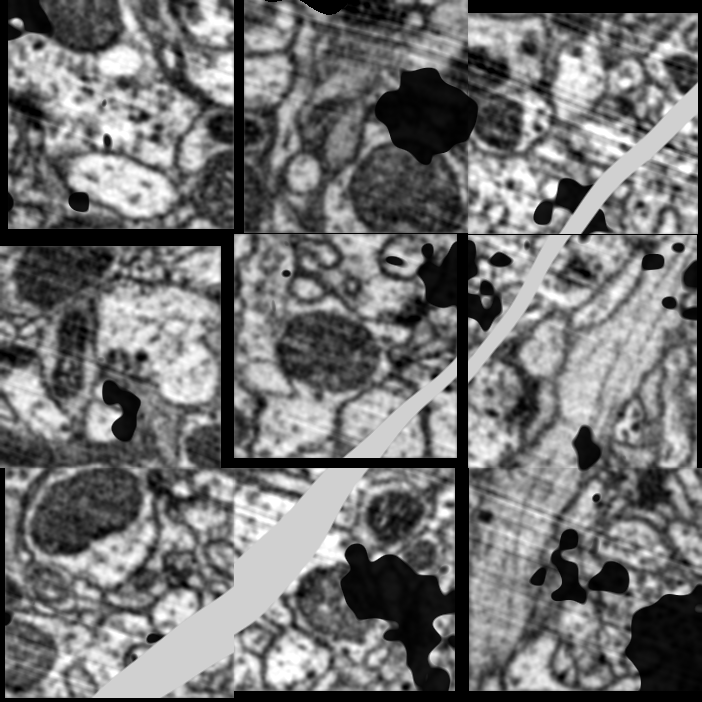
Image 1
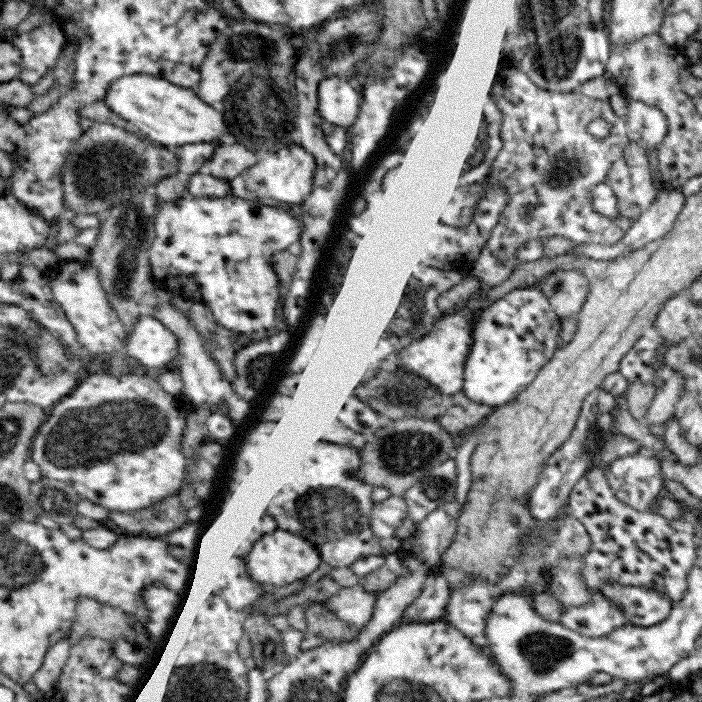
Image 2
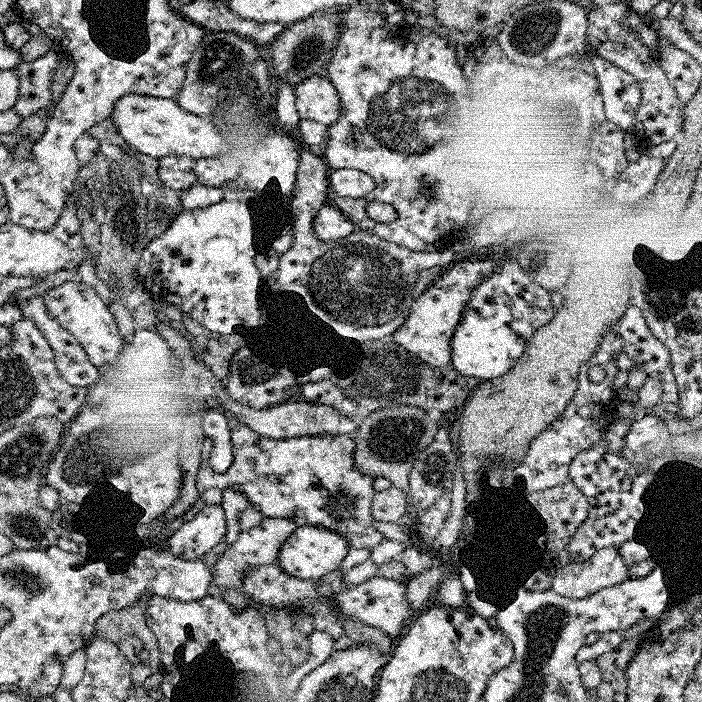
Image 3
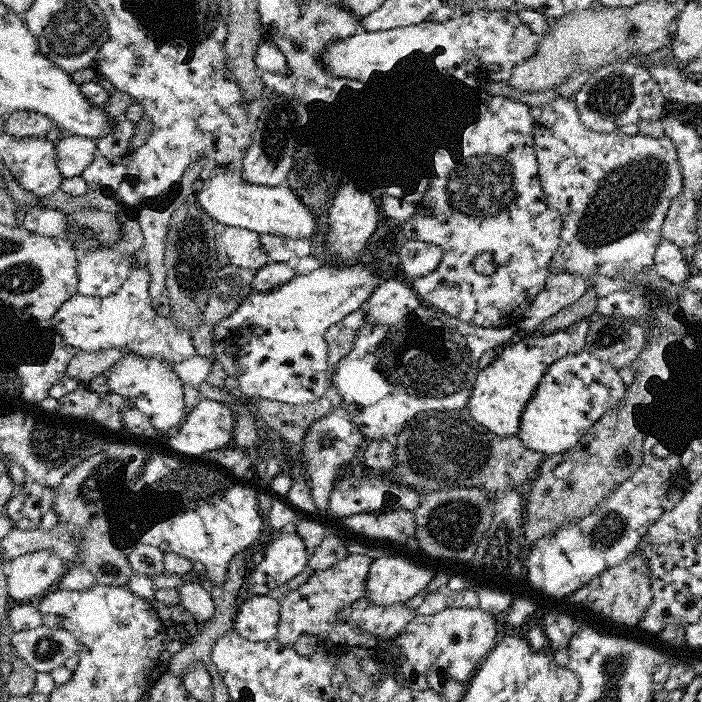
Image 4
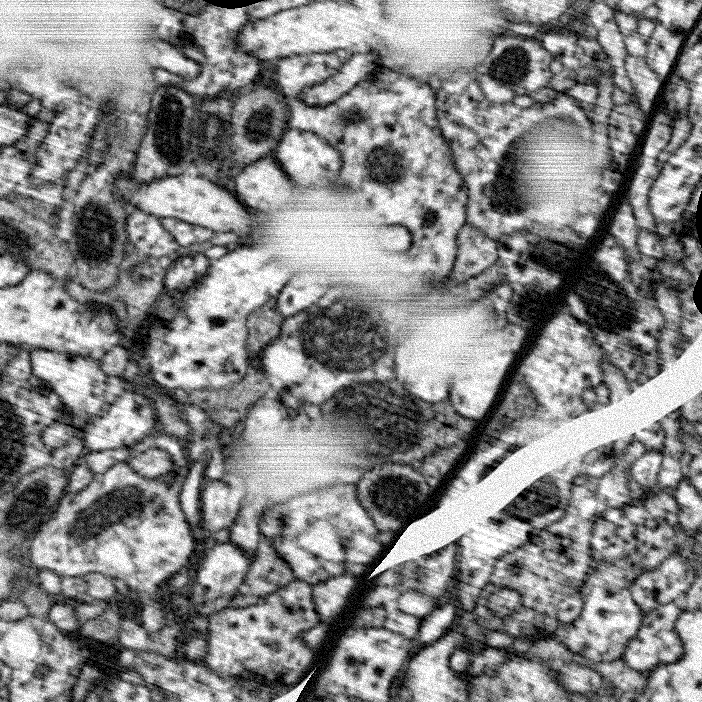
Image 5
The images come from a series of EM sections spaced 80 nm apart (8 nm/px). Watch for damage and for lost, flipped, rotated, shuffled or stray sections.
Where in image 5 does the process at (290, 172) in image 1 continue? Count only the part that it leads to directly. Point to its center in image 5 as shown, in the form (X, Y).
(312, 162)

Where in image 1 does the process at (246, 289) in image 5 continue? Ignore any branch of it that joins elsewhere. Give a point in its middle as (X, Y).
(153, 331)

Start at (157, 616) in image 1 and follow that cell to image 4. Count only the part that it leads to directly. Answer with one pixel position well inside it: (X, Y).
(287, 558)

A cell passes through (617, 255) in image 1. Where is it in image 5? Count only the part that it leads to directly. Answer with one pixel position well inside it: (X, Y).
(594, 199)

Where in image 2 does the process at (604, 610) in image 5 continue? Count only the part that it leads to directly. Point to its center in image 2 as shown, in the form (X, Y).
(605, 614)

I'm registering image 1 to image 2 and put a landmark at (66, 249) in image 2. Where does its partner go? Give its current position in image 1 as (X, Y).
(16, 344)

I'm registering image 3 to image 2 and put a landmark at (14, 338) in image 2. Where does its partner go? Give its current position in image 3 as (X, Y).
(19, 362)

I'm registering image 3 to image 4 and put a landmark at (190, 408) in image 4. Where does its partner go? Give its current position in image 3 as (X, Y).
(125, 338)

